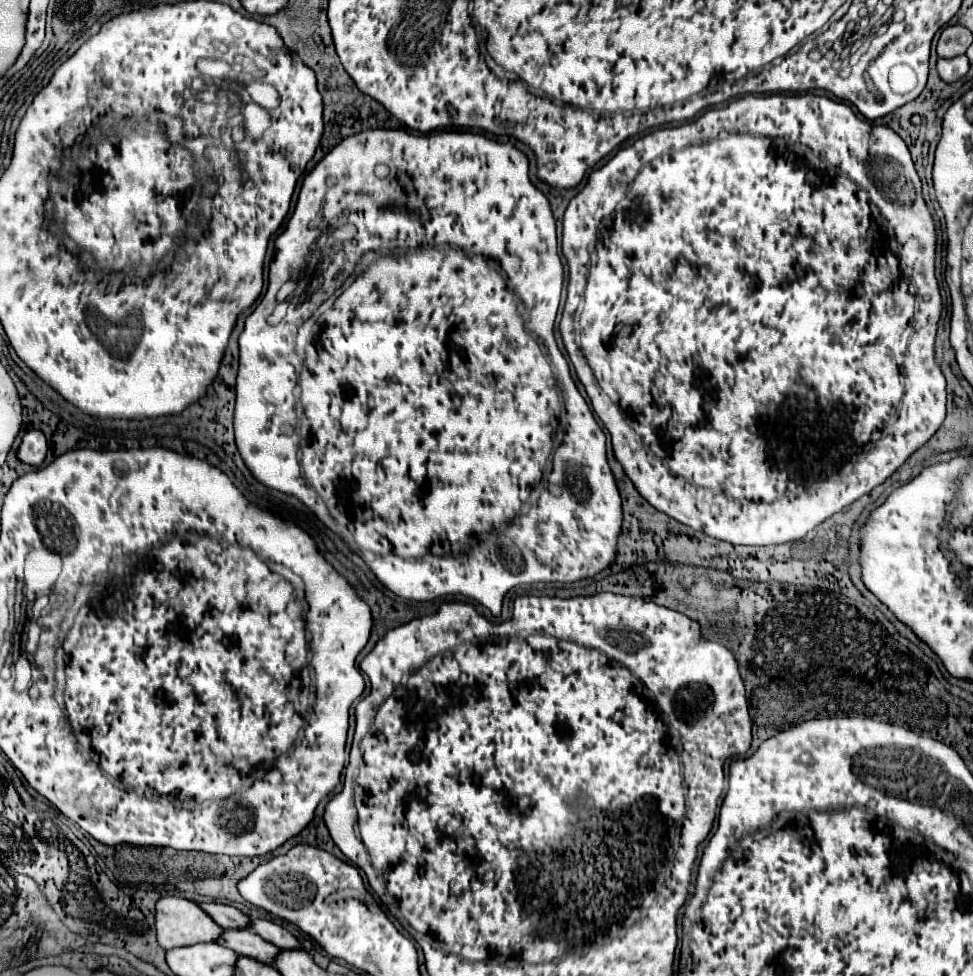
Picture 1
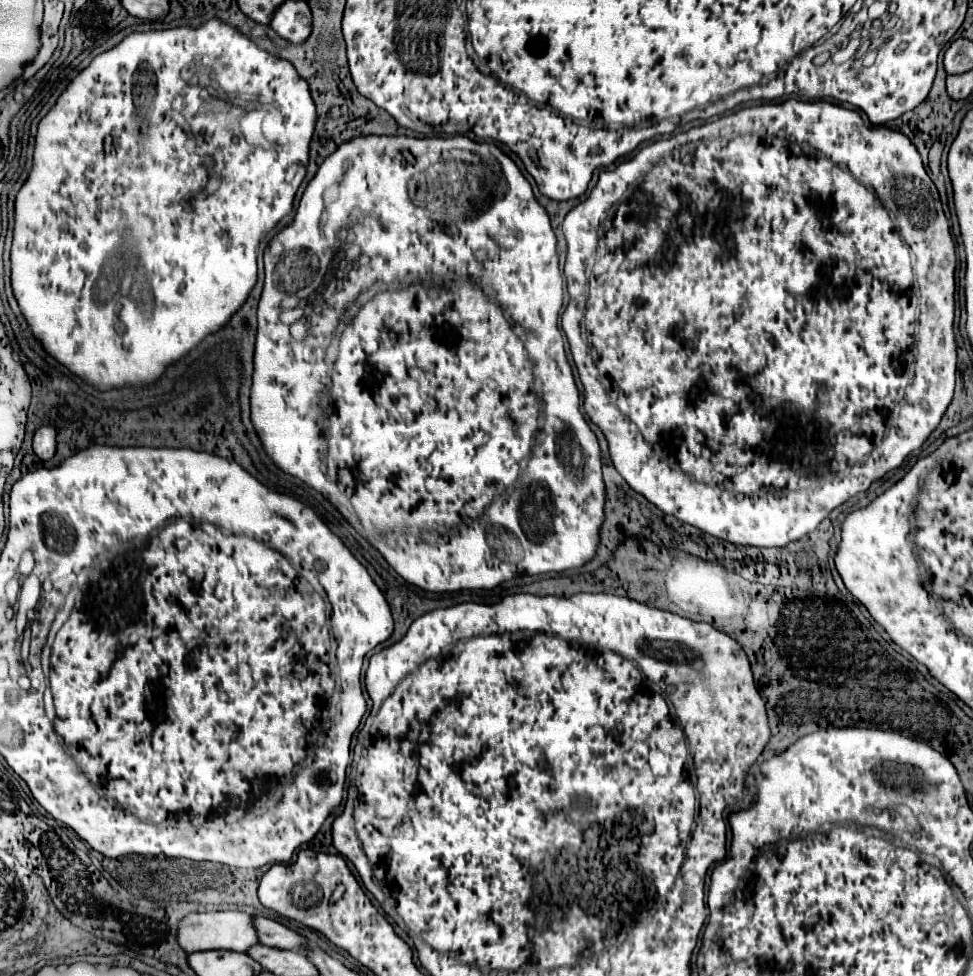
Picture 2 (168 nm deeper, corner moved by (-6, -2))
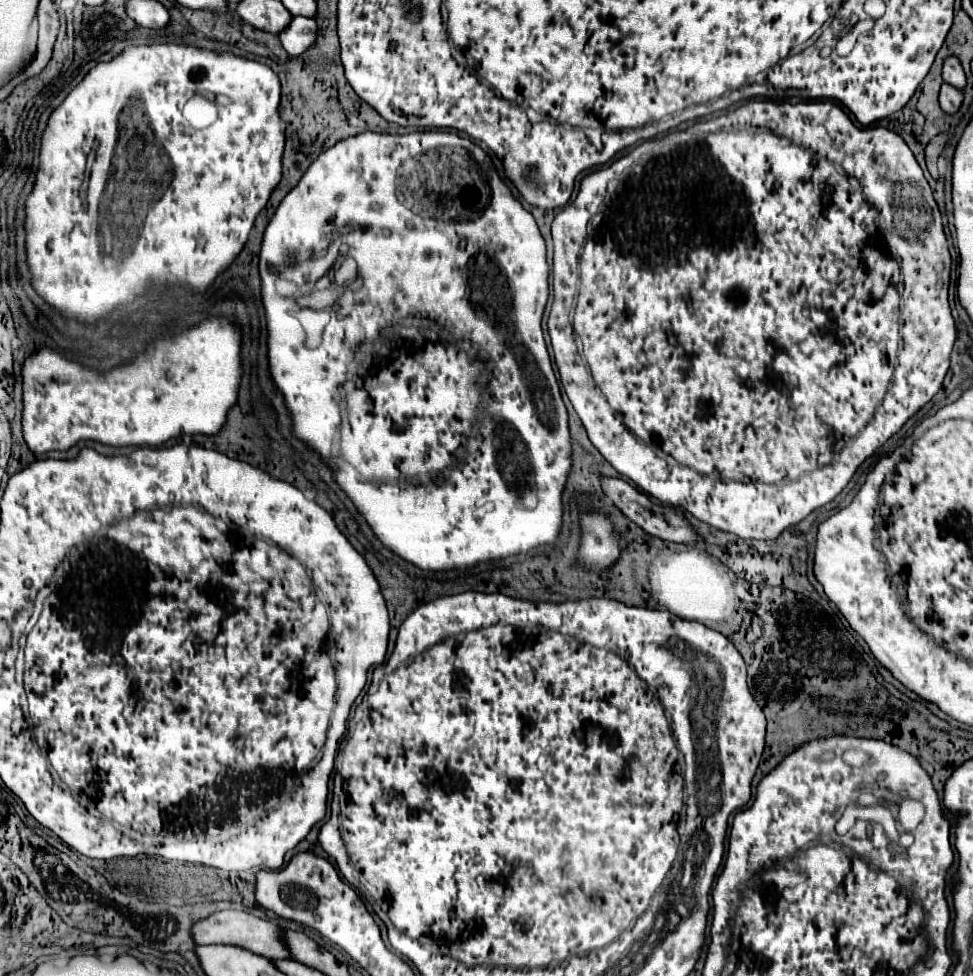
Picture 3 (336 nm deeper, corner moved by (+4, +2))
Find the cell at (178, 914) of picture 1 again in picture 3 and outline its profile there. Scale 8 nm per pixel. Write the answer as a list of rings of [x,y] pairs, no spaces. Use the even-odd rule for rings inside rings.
[[[218,911],[218,913],[202,919],[200,923],[196,923],[192,927],[192,935],[198,945],[210,945],[210,943],[238,945],[238,947],[246,947],[248,951],[254,951],[258,955],[266,955],[268,959],[292,959],[288,945],[284,941],[282,927],[278,927],[270,921],[258,919],[246,911]]]

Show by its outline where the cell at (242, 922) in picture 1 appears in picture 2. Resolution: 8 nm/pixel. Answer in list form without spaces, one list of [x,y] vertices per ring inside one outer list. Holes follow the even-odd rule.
[[[252,917],[252,927],[258,935],[258,941],[268,947],[278,947],[278,949],[296,949],[300,951],[300,943],[306,943],[304,937],[298,933],[290,931],[278,921],[266,919],[266,917]]]

